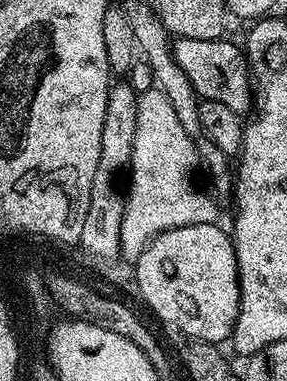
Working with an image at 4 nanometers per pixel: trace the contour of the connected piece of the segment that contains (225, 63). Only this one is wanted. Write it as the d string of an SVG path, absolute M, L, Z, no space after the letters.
M176 38L172 42L173 58L175 63L183 69L183 75L191 81L191 87L195 87L198 98L201 101L214 101L215 103L227 103L231 111L245 115L250 112L251 102L255 94L251 84L249 62L245 59L244 48L233 41L226 39L183 39Z

